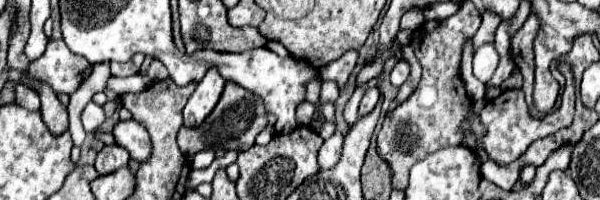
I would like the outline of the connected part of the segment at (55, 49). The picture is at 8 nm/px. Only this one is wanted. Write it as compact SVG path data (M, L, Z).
M51 40L45 54L29 64L29 74L41 82L47 82L57 94L73 94L81 84L79 74L87 64L89 62L73 54L63 40Z

